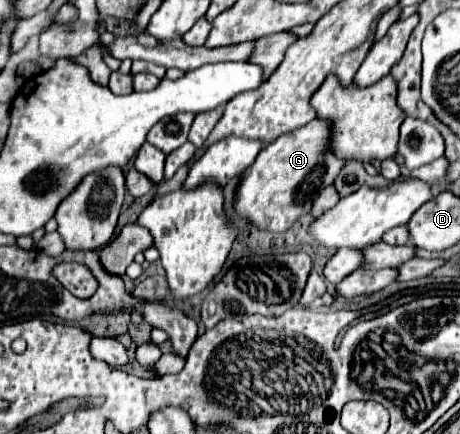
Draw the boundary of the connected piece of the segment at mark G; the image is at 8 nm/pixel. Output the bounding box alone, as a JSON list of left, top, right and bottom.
[235,119,345,231]

